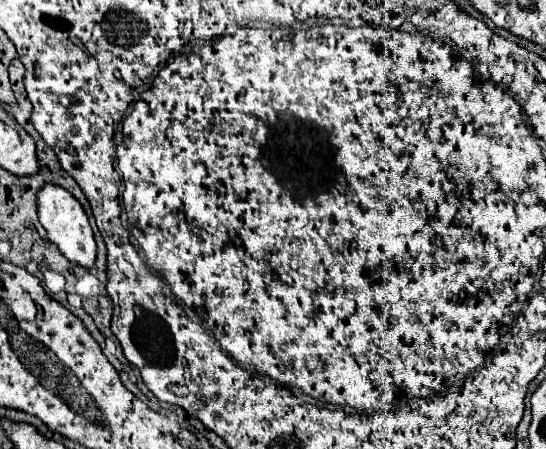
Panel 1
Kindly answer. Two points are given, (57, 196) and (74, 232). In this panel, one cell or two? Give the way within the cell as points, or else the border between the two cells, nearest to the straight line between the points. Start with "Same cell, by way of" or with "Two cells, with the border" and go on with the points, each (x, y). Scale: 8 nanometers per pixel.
Same cell, by way of (62, 216)

